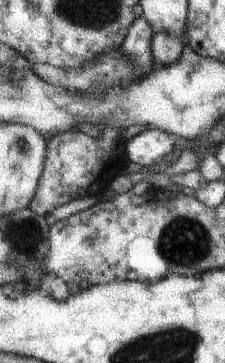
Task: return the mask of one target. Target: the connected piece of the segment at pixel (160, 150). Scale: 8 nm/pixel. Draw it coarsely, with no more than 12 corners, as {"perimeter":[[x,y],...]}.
{"perimeter":[[150,128],[127,140],[127,158],[147,169],[176,145]]}

